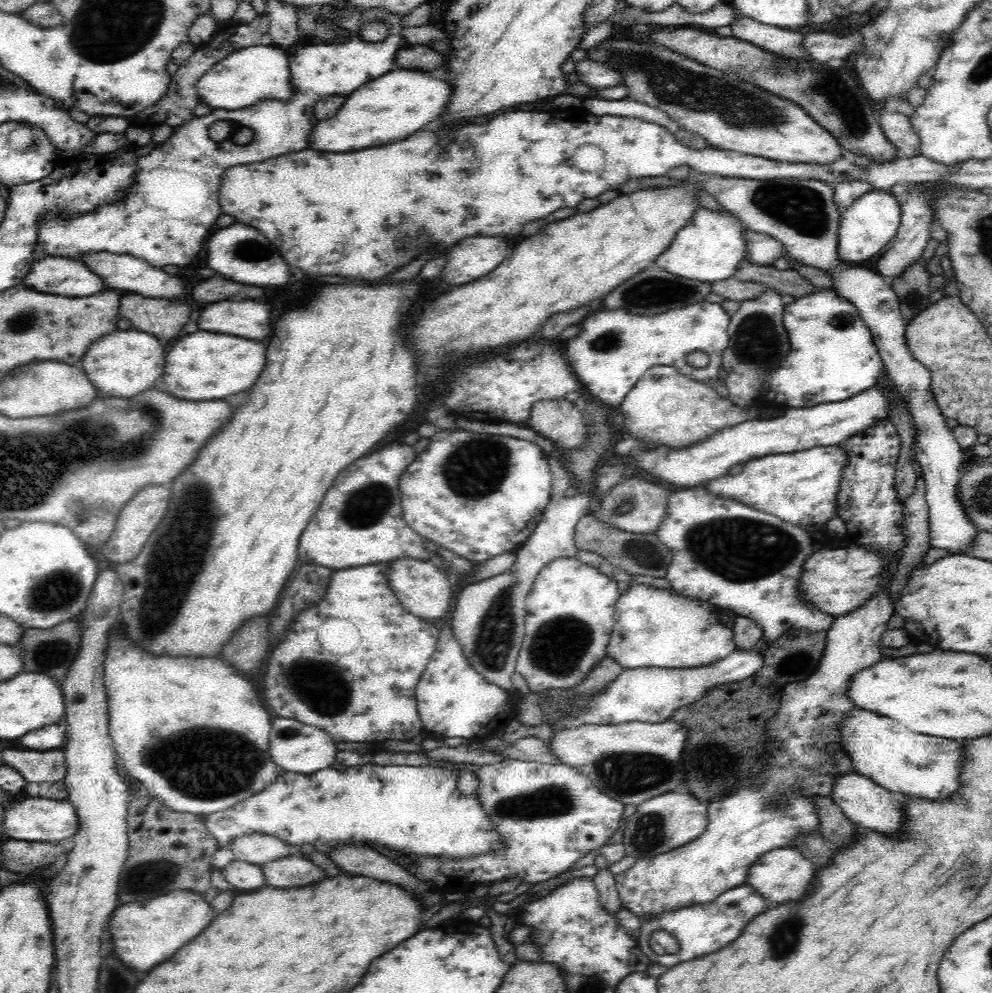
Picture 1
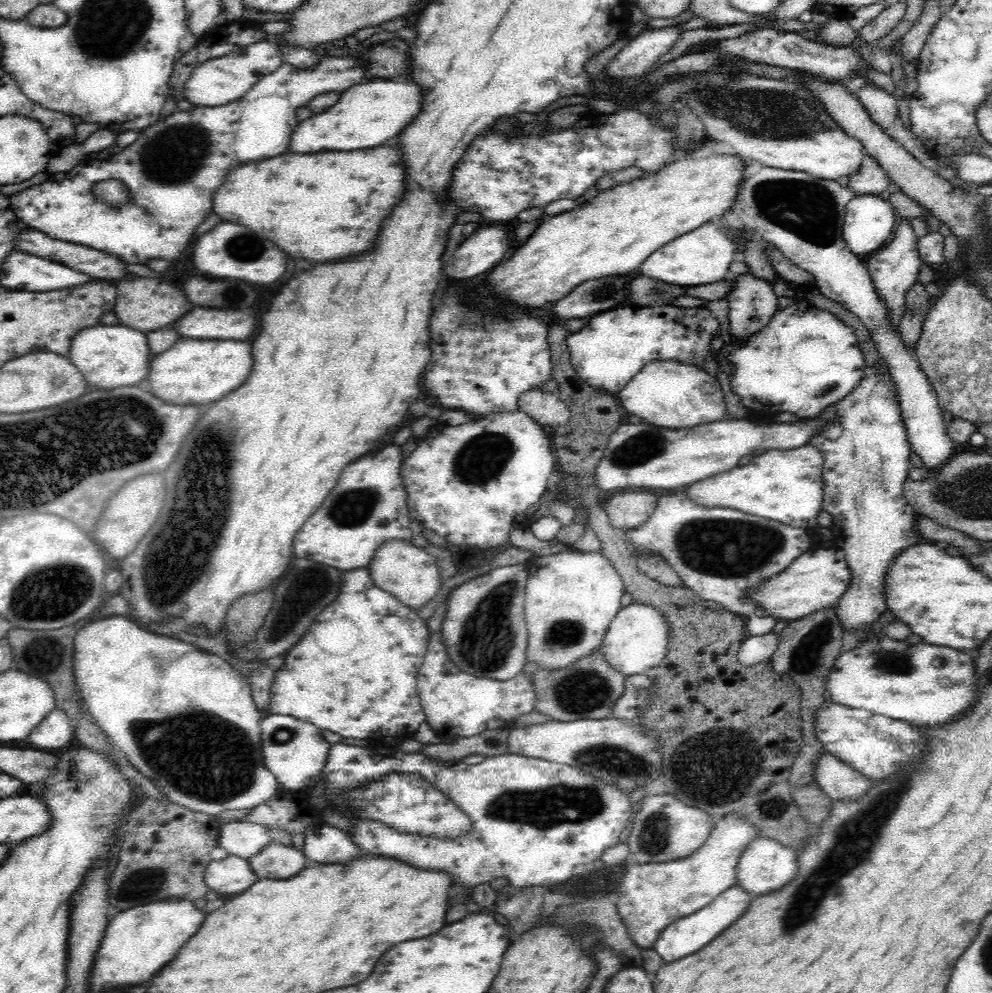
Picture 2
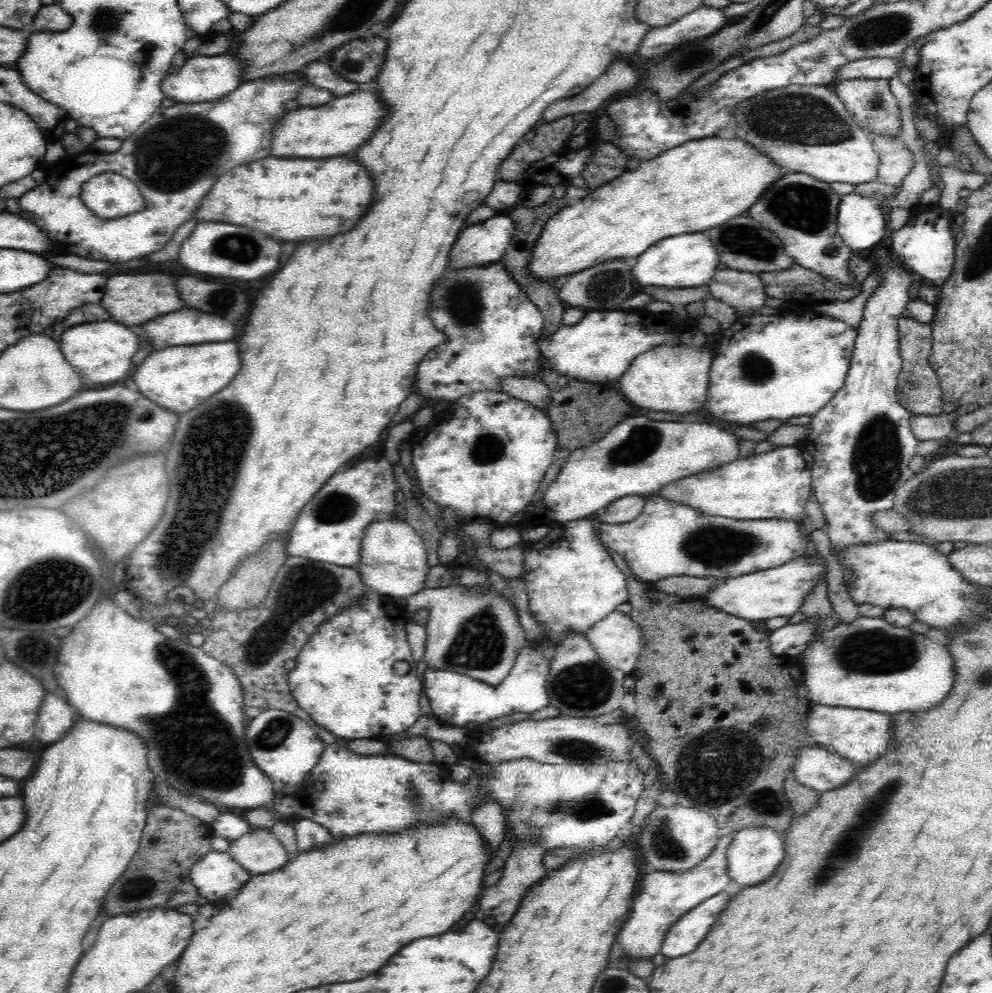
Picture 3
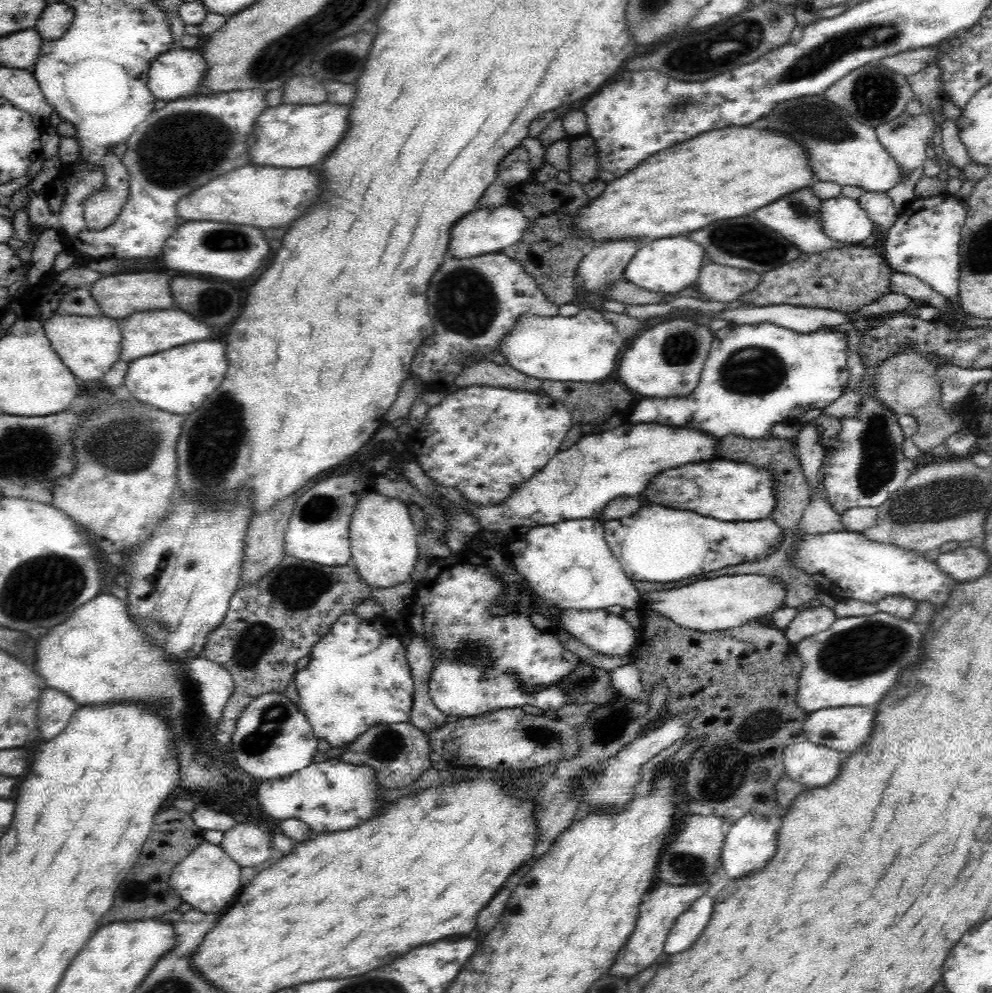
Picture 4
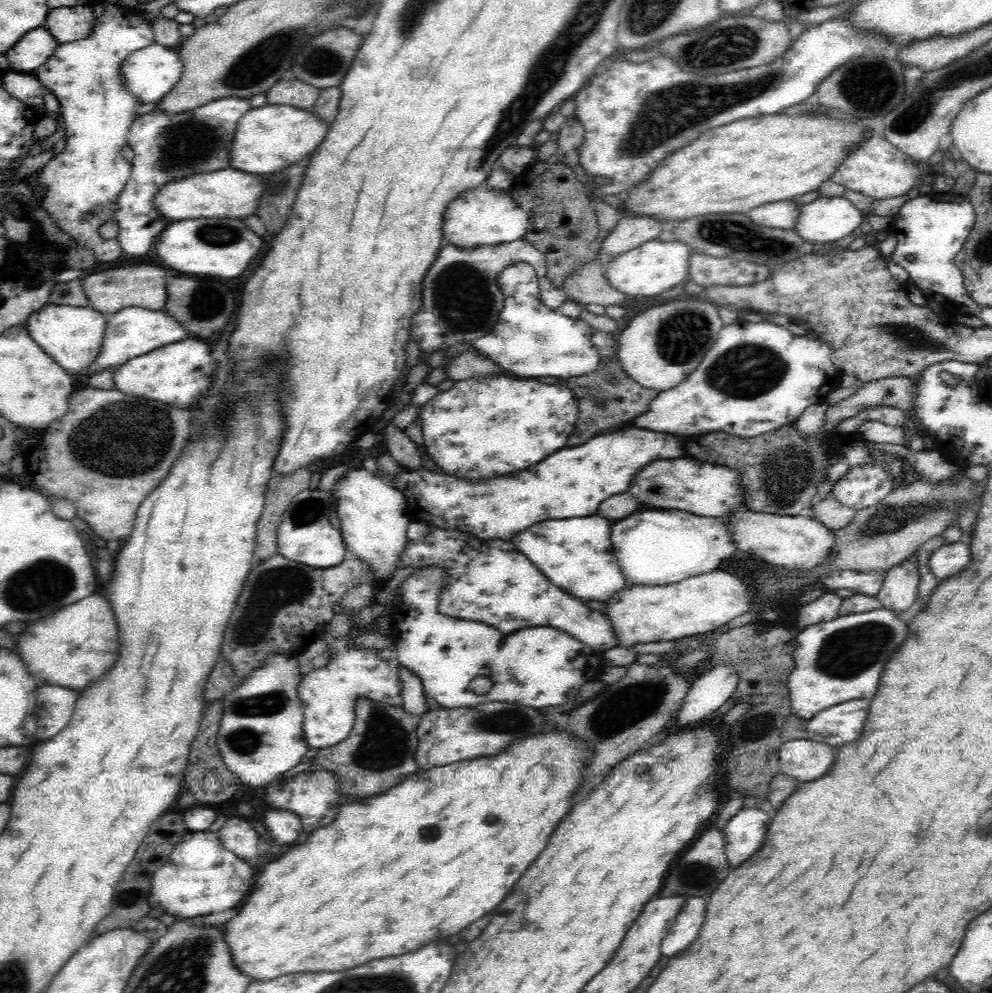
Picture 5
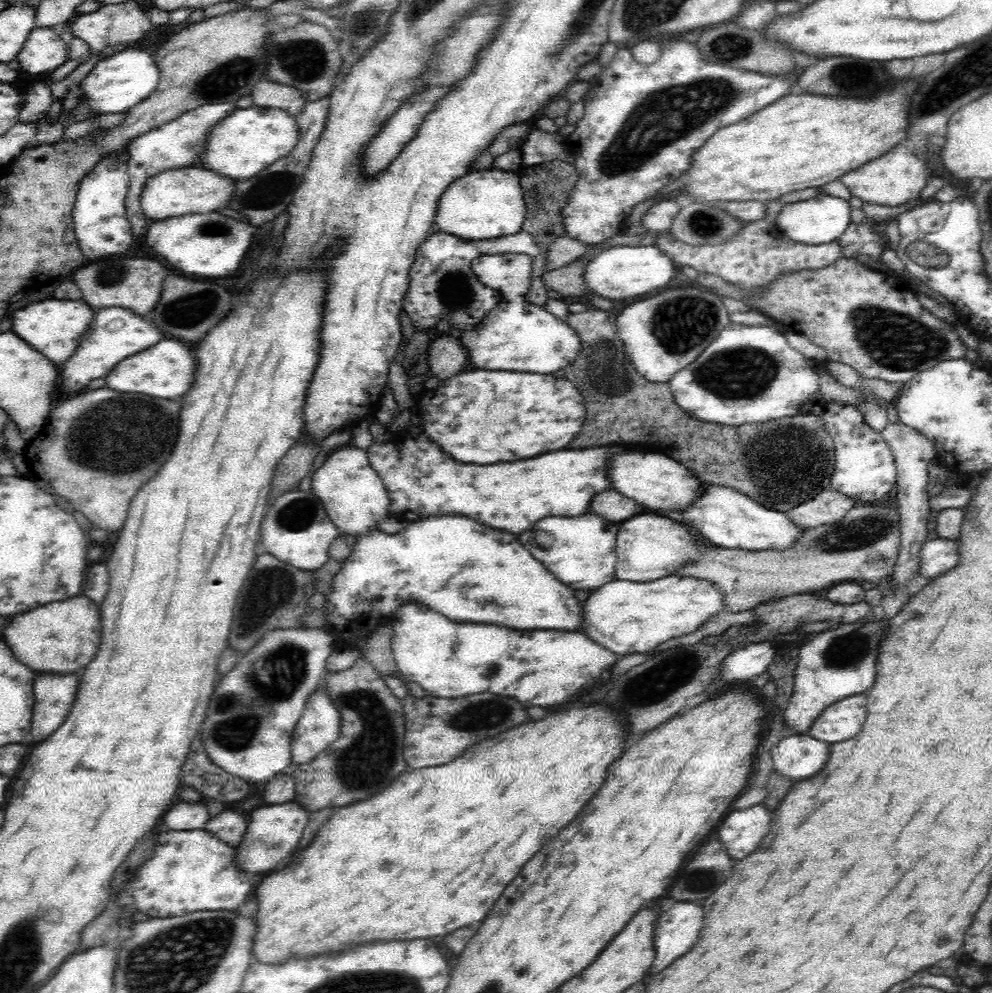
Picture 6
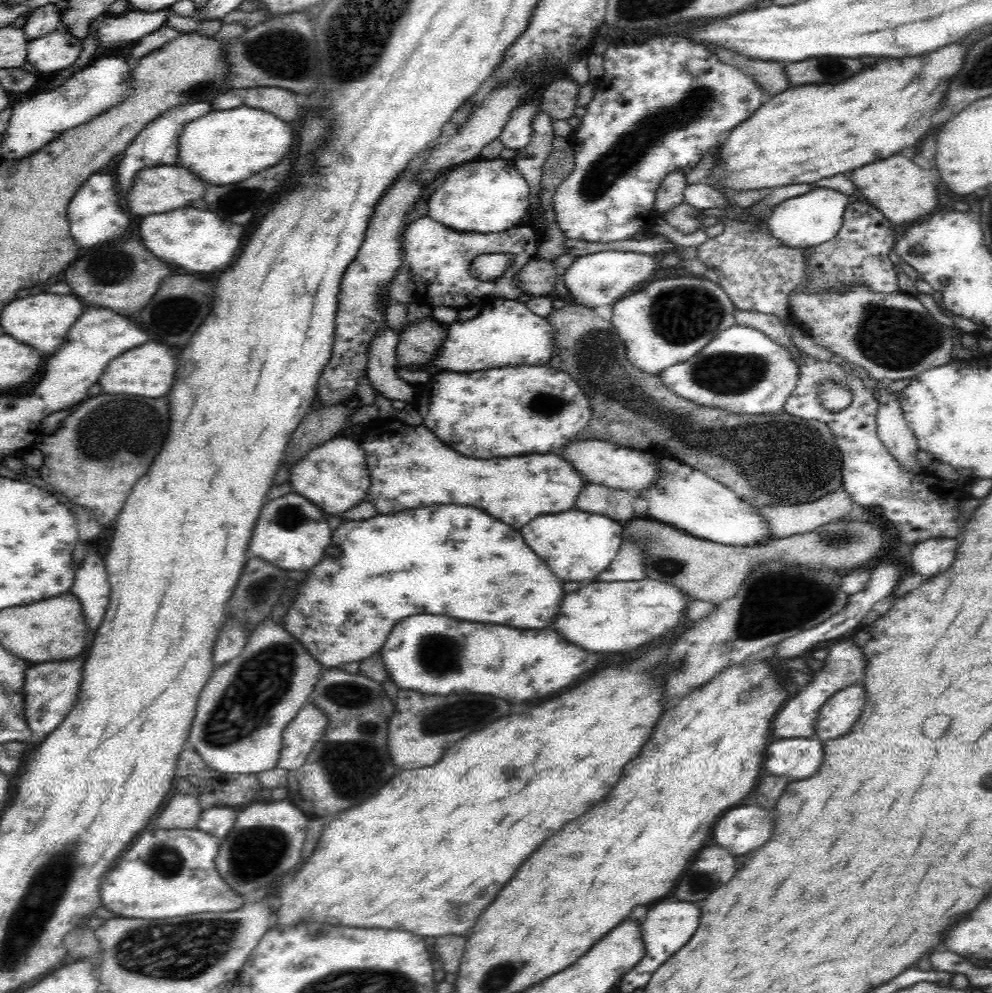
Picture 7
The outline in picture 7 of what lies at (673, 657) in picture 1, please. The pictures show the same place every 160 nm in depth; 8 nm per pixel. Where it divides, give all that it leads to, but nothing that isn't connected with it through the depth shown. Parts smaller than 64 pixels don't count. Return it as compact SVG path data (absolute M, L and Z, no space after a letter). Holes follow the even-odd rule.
M428 506L428 508L418 508L418 510L410 510L410 512L400 512L400 514L390 514L390 516L376 516L370 520L360 520L354 522L343 520L344 524L334 524L334 534L331 542L342 550L342 556L338 560L332 560L328 556L322 558L322 562L308 572L304 584L300 584L300 588L296 590L296 598L292 608L288 610L288 616L280 617L286 614L286 608L282 608L284 612L280 612L276 620L280 621L282 626L290 632L290 634L304 644L304 648L316 659L325 669L342 668L342 664L347 662L360 663L366 658L372 657L372 654L381 650L382 644L386 640L390 630L398 620L412 616L412 614L444 614L450 618L460 618L460 620L468 620L468 622L482 622L482 624L502 624L502 626L512 626L512 628L548 628L552 626L558 610L560 610L560 602L564 598L564 590L562 590L562 582L550 572L550 568L524 544L520 532L512 530L510 526L506 526L500 520L490 518L488 514L480 512L478 508L464 508L464 506Z

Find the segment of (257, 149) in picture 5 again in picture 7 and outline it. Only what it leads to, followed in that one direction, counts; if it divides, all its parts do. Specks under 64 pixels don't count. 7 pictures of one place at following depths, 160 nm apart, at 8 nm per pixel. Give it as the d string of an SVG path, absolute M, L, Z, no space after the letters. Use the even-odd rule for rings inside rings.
M240 106L234 110L213 111L184 128L180 134L180 164L192 170L208 184L230 184L242 182L252 174L274 166L288 152L294 140L292 128L288 122L282 122L270 112Z

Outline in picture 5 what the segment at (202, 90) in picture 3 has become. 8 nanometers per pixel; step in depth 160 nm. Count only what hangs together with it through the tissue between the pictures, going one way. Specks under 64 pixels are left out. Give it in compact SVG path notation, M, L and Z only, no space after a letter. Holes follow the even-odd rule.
M152 44L134 54L130 54L122 64L123 87L131 92L142 104L159 102L172 90L184 74L184 63L180 61L177 50L172 47Z

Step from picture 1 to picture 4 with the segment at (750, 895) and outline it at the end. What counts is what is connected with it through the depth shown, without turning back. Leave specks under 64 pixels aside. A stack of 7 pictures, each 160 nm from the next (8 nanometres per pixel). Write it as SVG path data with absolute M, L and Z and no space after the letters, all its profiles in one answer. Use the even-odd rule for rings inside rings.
M700 896L688 910L685 910L676 920L674 928L670 930L664 952L678 954L688 950L696 942L696 938L702 934L704 926L708 924L712 916L712 906L714 906L714 898Z

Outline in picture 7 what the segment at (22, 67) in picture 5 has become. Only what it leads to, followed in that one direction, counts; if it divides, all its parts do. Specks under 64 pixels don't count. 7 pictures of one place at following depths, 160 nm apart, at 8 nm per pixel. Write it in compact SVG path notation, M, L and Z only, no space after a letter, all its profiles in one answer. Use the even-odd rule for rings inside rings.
M59 29L34 38L27 44L27 62L40 72L61 72L72 66L83 48L83 42Z

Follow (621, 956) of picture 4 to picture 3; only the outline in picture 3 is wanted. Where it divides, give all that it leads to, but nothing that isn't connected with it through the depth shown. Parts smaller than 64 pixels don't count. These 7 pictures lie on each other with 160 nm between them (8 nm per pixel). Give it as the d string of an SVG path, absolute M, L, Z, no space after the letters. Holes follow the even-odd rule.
M727 831L725 834L722 834L722 836L719 836L716 846L712 848L712 852L710 852L700 864L696 864L696 866L690 868L690 870L684 870L684 872L655 870L642 876L640 885L637 886L637 892L634 894L632 902L630 902L630 910L628 910L626 922L624 922L622 930L620 930L618 936L616 936L616 940L618 940L618 944L622 947L622 952L624 952L623 964L625 963L626 956L650 959L655 954L660 953L660 946L662 946L664 934L672 928L675 922L680 920L680 917L683 917L689 910L692 910L707 898L718 894L718 892L722 892L722 890L728 886L731 878L728 874L727 850L734 835L735 831Z

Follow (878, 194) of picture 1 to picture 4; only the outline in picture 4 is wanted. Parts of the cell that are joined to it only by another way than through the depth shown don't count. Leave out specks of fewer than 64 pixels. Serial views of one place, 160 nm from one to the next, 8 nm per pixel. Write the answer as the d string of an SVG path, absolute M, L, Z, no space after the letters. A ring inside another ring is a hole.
M843 194L823 200L821 221L826 236L850 245L861 246L874 230L874 224L859 200Z

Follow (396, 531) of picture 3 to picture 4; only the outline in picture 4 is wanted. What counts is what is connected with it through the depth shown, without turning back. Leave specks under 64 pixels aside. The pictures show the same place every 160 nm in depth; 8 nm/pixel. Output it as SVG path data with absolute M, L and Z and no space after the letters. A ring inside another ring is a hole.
M380 493L361 498L352 513L350 543L352 565L360 577L374 590L396 588L411 579L419 558L417 532L406 503Z

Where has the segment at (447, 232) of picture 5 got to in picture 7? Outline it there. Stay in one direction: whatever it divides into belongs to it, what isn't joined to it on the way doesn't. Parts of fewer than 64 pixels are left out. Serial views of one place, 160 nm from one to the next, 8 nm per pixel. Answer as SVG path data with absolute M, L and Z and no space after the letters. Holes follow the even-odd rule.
M514 159L474 161L451 172L448 180L438 187L427 200L429 217L452 230L467 233L501 233L524 224L525 211L530 207L532 196L527 181L515 169Z

